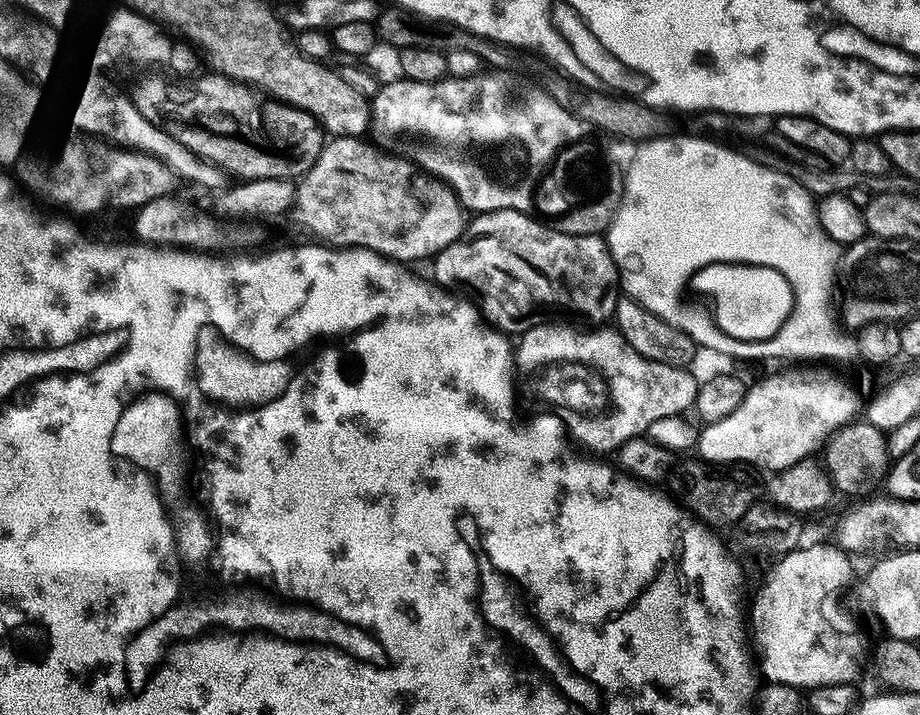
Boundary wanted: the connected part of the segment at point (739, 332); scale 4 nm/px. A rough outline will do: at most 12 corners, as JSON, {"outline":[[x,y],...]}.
{"outline":[[712,263],[690,286],[722,330],[772,337],[789,313],[789,284],[774,269]]}

